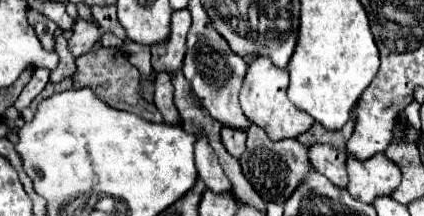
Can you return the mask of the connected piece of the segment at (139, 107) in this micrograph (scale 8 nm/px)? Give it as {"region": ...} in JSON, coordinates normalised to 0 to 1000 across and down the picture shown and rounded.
{"region":[[[238,222],[229,241],[205,241],[205,250],[186,259],[186,269],[177,269],[177,306],[182,306],[182,324],[163,361],[153,361],[144,380],[116,380],[101,407],[101,426],[50,519],[59,565],[68,565],[68,546],[83,537],[87,491],[92,491],[97,463],[106,463],[106,454],[116,454],[116,444],[125,444],[134,426],[149,426],[149,417],[186,417],[186,407],[215,407],[248,481],[257,481],[271,509],[318,519],[323,537],[361,556],[361,565],[380,565],[384,556],[375,509],[356,472],[347,472],[333,444],[333,426],[328,426],[328,407],[333,407],[333,343],[328,343],[328,324],[314,296],[304,296],[276,222]]]}

